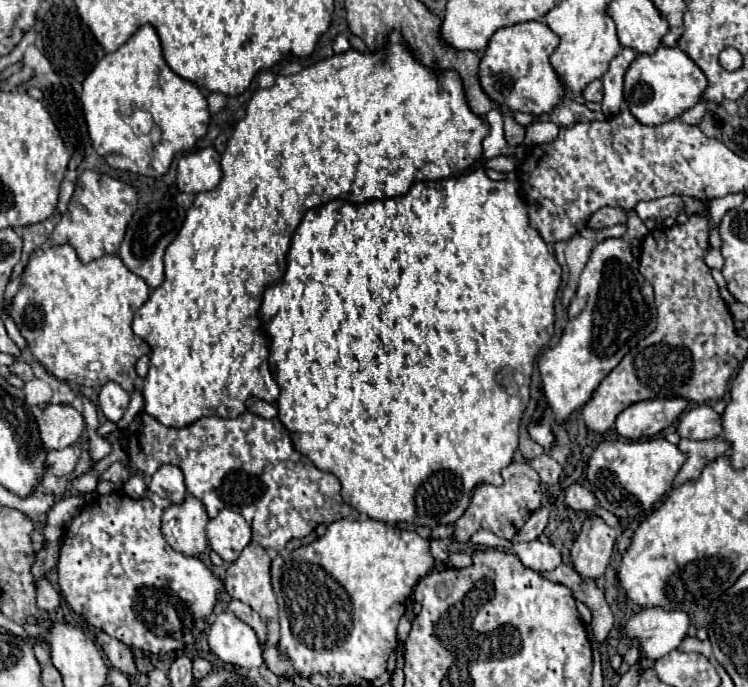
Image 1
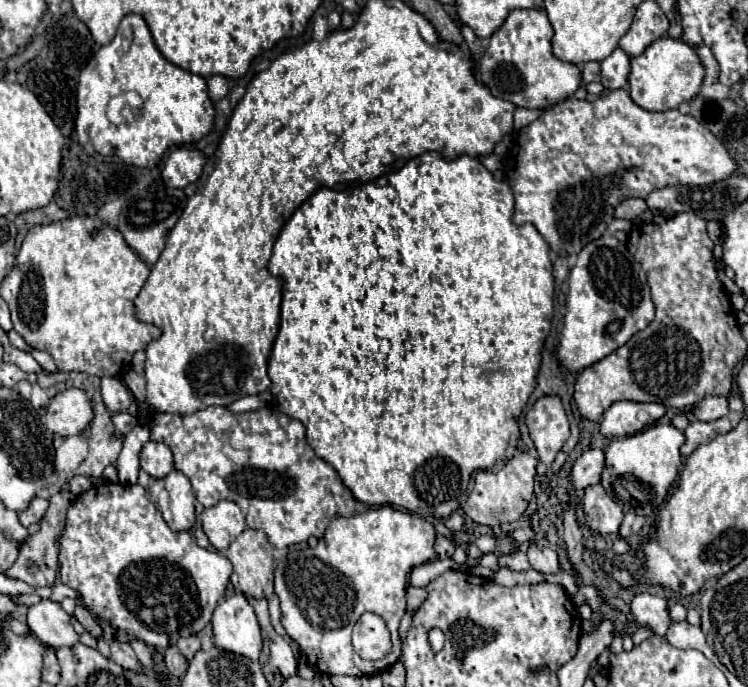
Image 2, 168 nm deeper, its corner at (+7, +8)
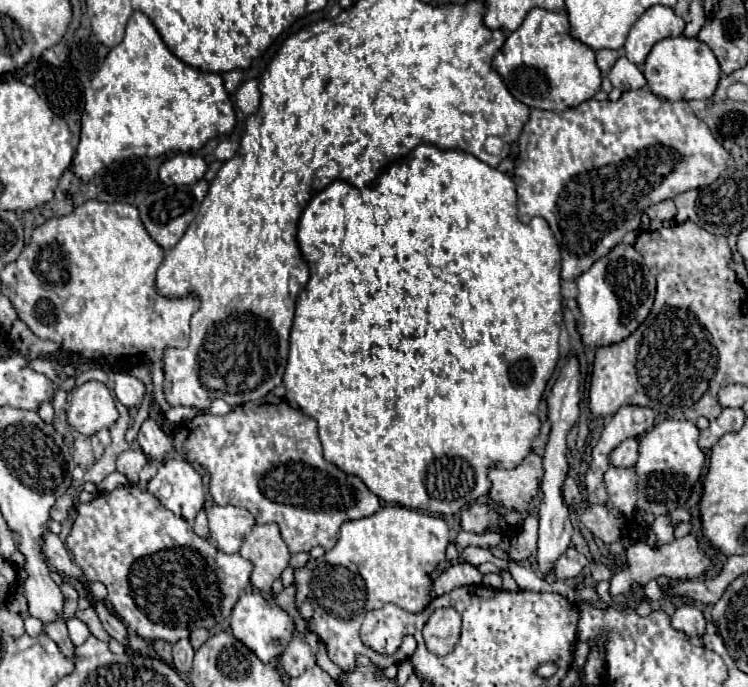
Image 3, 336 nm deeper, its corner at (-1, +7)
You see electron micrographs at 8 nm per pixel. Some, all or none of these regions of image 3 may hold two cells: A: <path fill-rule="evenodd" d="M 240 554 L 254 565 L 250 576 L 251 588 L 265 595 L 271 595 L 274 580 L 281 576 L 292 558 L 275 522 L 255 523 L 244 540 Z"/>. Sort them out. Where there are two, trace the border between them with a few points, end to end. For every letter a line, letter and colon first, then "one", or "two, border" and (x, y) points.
A: one

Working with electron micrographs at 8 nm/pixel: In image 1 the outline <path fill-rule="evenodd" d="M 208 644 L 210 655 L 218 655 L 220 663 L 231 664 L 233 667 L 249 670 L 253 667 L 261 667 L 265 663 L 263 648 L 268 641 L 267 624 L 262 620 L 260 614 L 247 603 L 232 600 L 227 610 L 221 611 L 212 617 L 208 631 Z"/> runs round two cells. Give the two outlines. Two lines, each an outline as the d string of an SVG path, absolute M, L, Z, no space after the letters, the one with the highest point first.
M232 600L229 602L227 610L232 611L236 617L244 620L245 623L254 629L261 646L265 647L268 641L268 628L267 624L262 620L260 614L247 603L242 601Z
M224 610L212 617L208 631L210 655L218 655L220 663L249 670L265 663L263 646L256 633L232 611Z

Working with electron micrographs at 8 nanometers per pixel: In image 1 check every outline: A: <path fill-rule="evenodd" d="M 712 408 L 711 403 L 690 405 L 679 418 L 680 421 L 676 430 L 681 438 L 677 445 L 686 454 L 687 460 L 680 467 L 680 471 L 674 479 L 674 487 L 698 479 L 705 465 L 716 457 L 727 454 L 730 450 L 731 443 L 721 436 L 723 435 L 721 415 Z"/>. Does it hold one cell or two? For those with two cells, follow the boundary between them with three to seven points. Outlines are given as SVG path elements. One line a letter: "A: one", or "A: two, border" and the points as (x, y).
A: two, border (721, 436), (704, 439), (681, 438)

